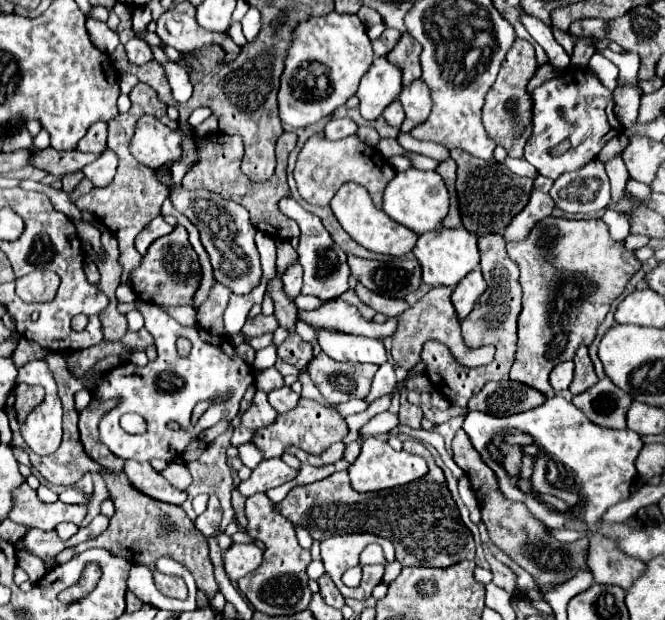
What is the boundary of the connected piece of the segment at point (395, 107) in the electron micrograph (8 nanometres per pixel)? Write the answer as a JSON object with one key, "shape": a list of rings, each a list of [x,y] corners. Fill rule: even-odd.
{"shape":[[[394,101],[392,105],[388,105],[386,111],[384,111],[384,119],[386,119],[390,125],[400,127],[402,121],[404,121],[404,109],[402,109],[402,105],[400,105],[398,101]]]}

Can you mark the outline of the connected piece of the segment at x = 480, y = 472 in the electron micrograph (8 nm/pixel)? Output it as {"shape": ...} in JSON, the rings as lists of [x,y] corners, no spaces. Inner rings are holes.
{"shape":[[[460,429],[452,441],[454,449],[454,461],[456,465],[468,475],[472,483],[472,491],[480,503],[482,511],[482,523],[488,529],[488,535],[492,543],[510,555],[512,561],[516,561],[524,571],[528,571],[538,587],[546,585],[560,585],[572,579],[578,571],[586,569],[586,553],[588,553],[588,539],[578,539],[574,543],[560,543],[554,537],[548,535],[548,527],[538,521],[524,503],[514,503],[506,499],[498,489],[498,479],[494,471],[476,455],[476,449],[472,443],[468,443],[468,437]]]}

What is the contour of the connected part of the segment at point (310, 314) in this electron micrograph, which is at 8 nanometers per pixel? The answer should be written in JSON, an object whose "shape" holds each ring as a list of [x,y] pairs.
{"shape":[[[332,299],[320,305],[312,311],[298,311],[298,319],[308,323],[314,329],[328,329],[328,331],[340,331],[350,335],[364,335],[372,339],[384,337],[384,325],[366,321],[360,311],[342,299]]]}

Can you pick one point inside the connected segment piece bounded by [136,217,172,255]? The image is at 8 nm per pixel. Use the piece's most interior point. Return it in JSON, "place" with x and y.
{"place":[157,227]}

